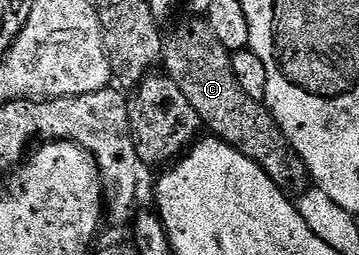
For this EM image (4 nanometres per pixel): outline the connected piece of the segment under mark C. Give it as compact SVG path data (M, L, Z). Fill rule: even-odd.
M208 19L185 20L173 33L164 37L164 71L183 90L187 102L195 106L202 125L209 128L218 140L226 140L232 148L237 148L251 162L258 164L286 194L308 192L310 177L305 171L303 158L291 146L283 130L275 122L264 103L251 94L246 94L231 70L231 53L215 38Z

